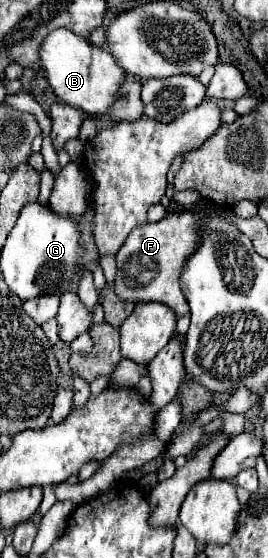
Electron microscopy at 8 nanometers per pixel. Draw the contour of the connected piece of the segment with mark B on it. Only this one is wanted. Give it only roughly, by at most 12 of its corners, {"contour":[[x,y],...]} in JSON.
{"contour":[[60,27],[40,47],[54,93],[92,117],[114,107],[126,71]]}

